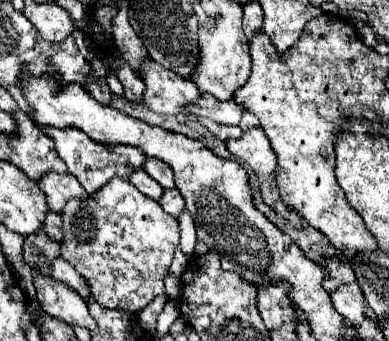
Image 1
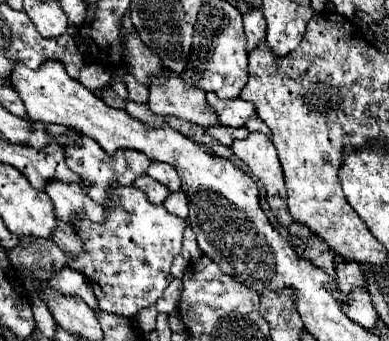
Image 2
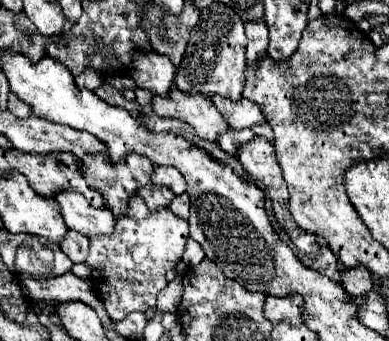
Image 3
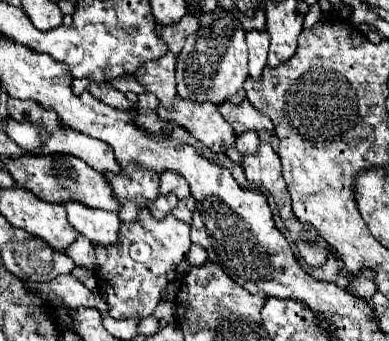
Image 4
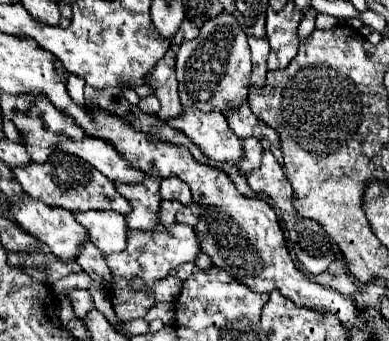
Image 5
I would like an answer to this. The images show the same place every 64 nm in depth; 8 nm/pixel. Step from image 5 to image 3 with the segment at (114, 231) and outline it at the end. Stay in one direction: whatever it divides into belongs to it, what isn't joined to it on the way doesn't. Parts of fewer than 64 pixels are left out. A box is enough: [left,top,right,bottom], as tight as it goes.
[56,192,116,236]

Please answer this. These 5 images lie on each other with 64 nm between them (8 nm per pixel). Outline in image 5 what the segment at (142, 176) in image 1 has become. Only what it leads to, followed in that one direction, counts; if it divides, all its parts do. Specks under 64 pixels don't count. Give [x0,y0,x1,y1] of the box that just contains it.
[160,200,182,228]

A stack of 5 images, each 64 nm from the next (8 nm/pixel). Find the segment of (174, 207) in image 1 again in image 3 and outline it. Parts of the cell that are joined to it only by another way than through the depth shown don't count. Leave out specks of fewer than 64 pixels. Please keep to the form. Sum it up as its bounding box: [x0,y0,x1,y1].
[170,194,190,218]

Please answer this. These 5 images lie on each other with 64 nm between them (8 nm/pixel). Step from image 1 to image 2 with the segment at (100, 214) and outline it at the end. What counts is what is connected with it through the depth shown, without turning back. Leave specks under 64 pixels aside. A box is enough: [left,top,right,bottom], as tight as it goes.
[70,188,186,316]

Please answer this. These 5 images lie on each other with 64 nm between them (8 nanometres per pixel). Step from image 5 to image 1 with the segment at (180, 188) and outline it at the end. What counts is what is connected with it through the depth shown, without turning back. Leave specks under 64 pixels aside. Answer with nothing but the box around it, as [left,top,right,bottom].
[144,158,176,190]

